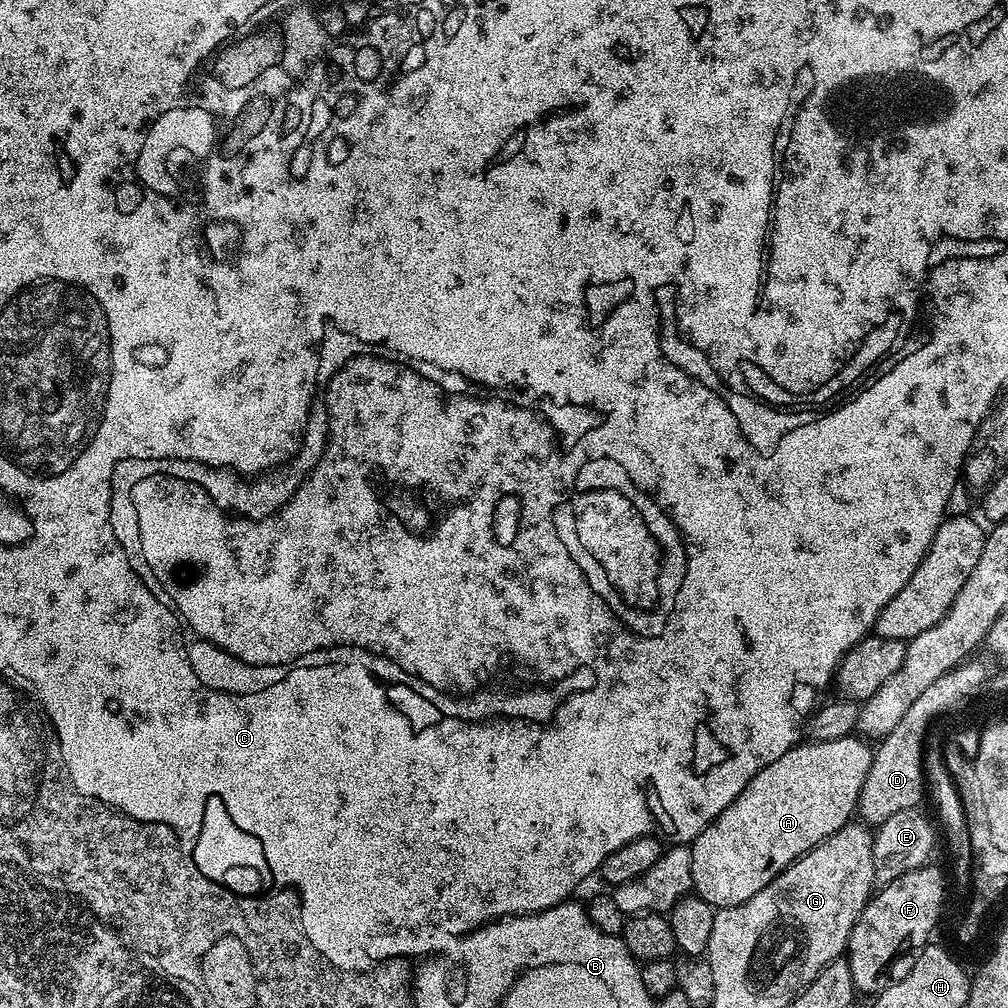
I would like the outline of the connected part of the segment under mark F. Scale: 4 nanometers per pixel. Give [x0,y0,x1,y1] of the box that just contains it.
[846,867,944,993]

